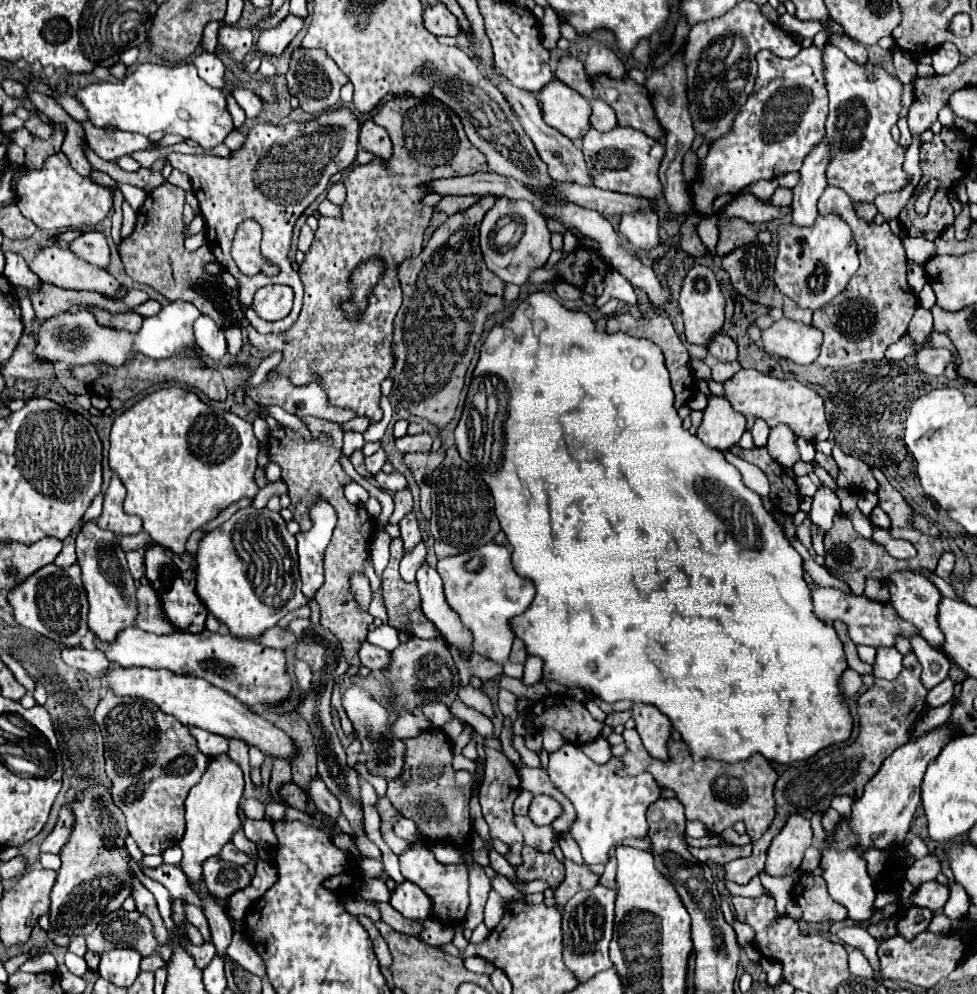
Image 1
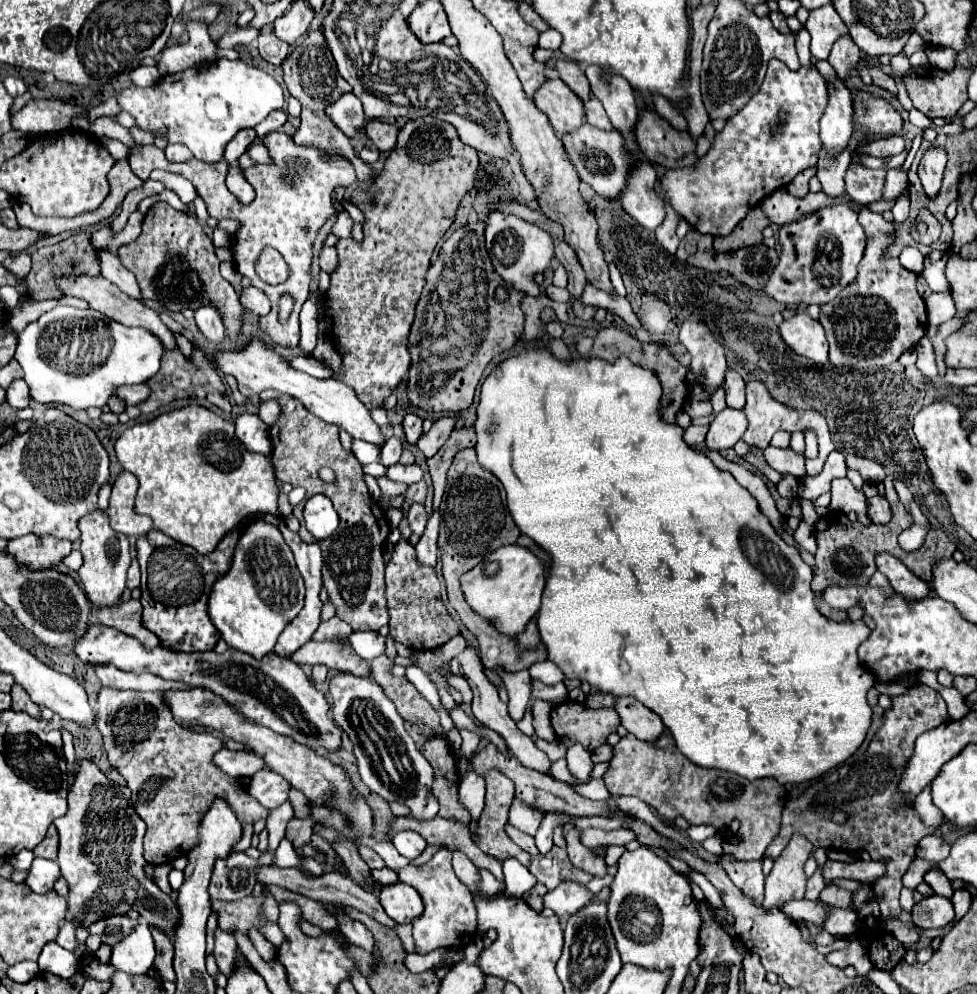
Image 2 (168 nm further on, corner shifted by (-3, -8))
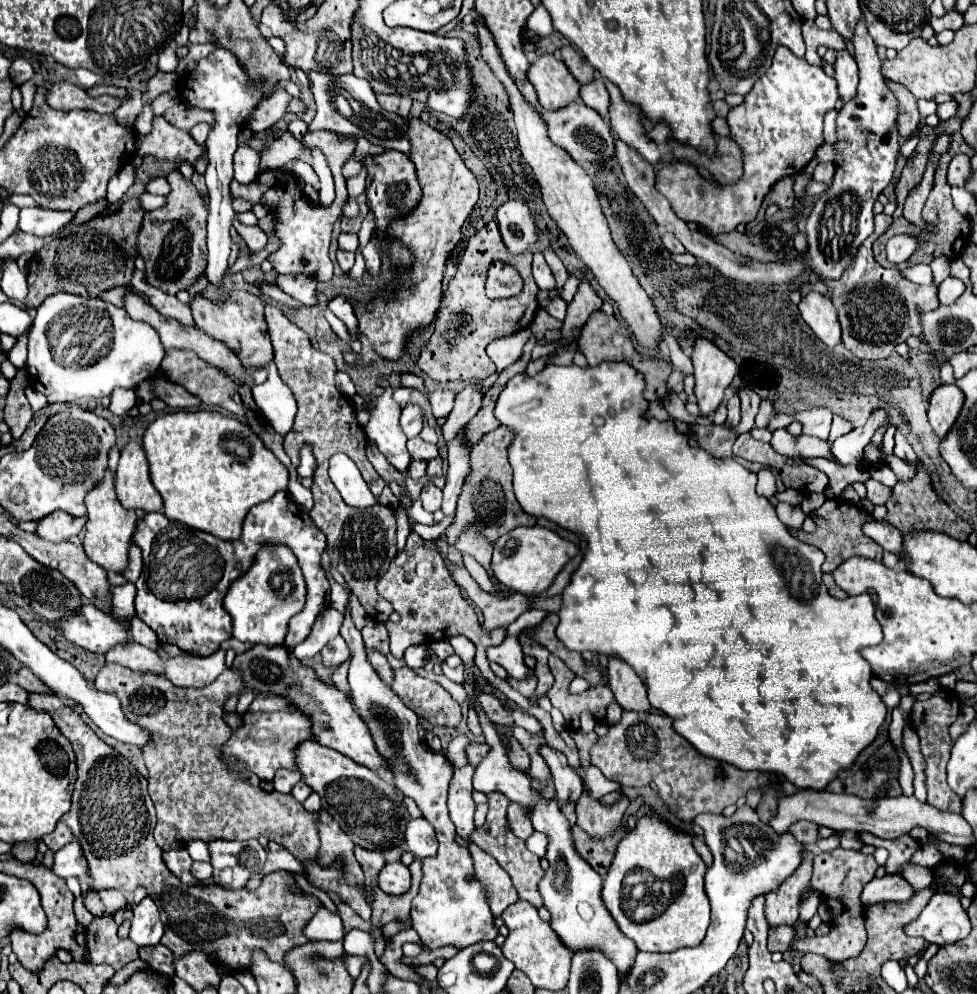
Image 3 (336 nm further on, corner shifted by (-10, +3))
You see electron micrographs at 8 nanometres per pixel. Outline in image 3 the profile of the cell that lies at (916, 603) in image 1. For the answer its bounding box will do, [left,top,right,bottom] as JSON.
[863,522,903,558]

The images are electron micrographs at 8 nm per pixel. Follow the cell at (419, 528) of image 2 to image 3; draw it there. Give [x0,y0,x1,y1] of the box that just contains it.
[421,484,441,512]

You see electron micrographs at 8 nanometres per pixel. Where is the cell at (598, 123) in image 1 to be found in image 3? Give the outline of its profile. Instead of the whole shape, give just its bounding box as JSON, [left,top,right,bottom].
[581,78,609,118]

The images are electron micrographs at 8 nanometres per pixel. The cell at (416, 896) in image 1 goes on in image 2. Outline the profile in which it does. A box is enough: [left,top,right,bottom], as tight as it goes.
[378,883,422,923]

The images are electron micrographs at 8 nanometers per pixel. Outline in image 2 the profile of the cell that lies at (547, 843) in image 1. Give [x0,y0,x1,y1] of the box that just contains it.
[506,825,538,855]

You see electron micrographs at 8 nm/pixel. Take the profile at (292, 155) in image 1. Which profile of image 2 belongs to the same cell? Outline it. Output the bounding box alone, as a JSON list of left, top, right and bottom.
[88,117,356,347]

